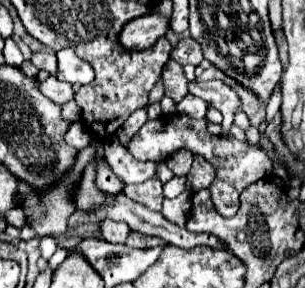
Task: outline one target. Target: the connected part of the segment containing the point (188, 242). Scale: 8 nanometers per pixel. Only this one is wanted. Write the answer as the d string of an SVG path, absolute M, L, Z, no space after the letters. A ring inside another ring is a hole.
M117 193L115 195L115 205L111 205L111 209L99 209L99 213L79 213L75 211L71 217L69 217L69 227L75 227L75 225L81 225L81 223L99 223L103 219L113 219L113 221L123 221L127 223L133 231L141 233L141 235L149 235L149 237L161 237L163 241L167 241L169 245L177 245L177 247L183 247L183 249L191 249L195 245L211 245L213 249L223 249L223 245L219 245L215 241L215 237L207 237L205 233L187 233L185 227L177 227L175 223L167 221L161 213L155 213L147 207L143 207L141 203L135 203L131 199L127 199L123 193Z

